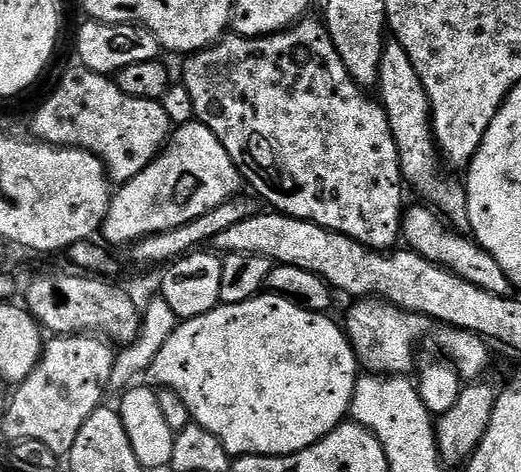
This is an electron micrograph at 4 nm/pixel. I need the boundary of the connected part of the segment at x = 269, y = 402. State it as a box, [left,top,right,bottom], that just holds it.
[148,293,360,456]

